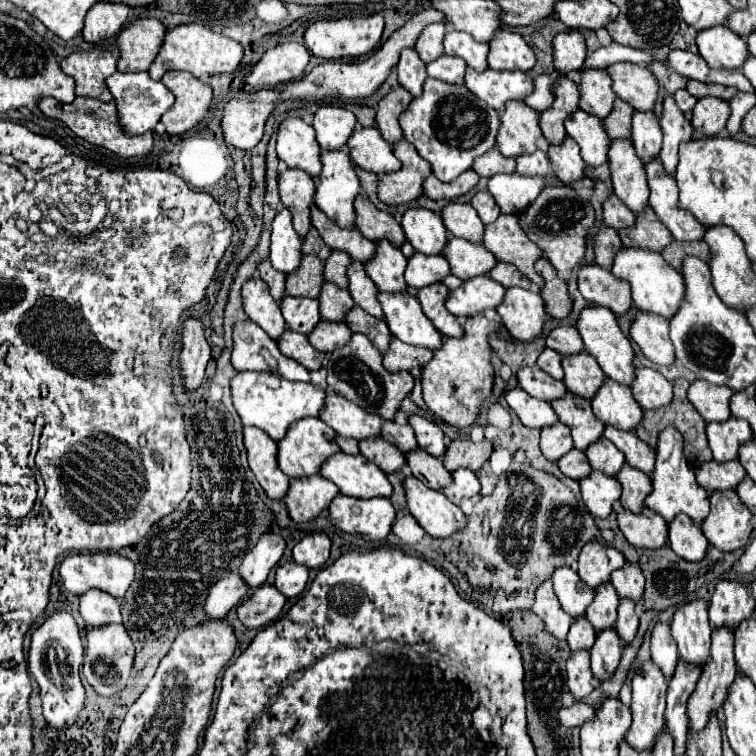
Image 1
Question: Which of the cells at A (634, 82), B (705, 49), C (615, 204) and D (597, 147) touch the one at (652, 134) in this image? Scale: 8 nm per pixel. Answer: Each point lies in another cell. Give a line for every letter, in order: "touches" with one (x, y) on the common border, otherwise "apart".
A: touches (644, 110)
B: apart
C: apart
D: apart

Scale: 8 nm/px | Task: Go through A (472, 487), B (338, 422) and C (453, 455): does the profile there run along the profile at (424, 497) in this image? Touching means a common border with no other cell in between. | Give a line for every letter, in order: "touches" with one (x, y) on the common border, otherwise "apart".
A: touches (449, 498)
B: apart
C: apart

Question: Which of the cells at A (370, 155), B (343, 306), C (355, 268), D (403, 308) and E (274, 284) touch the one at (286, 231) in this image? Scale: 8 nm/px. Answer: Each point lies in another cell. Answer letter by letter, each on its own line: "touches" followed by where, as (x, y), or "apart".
A: apart
B: apart
C: apart
D: apart
E: touches (276, 268)

